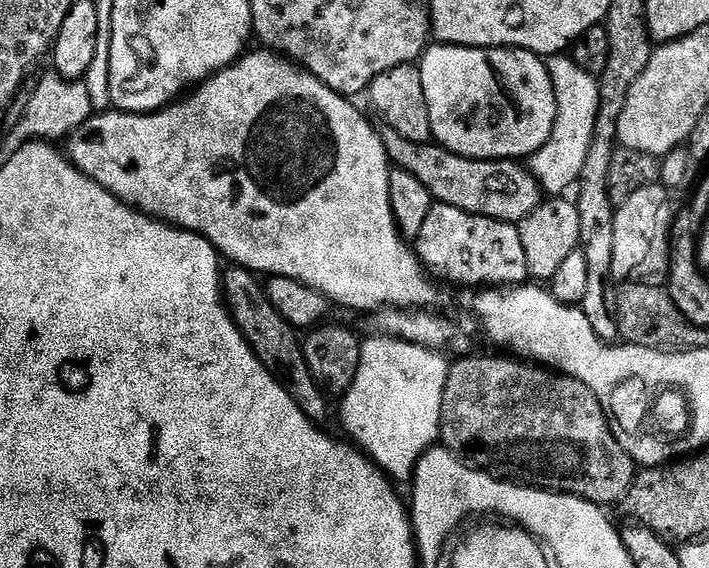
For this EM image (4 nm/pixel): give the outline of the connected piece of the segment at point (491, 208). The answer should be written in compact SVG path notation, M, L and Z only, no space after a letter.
M386 123L379 125L378 133L389 161L395 167L406 170L406 174L418 178L418 182L430 190L435 203L515 225L519 225L542 203L540 184L525 165L523 168L523 163L515 160L471 160L435 142L410 142L410 138L398 134L398 130Z

